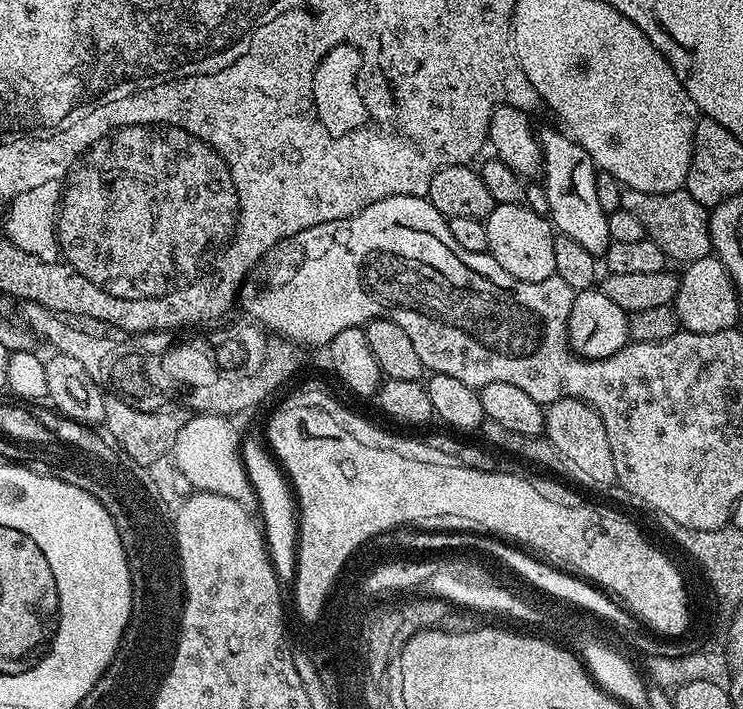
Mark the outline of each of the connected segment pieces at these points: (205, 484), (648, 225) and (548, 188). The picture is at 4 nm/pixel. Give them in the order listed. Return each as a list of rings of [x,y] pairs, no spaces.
[[[189,415],[182,430],[178,430],[178,438],[172,443],[170,456],[185,481],[193,484],[193,489],[222,494],[226,498],[234,498],[234,502],[252,506],[256,504],[256,492],[248,481],[240,457],[242,432],[232,424],[235,423],[227,416]]]
[[[624,188],[620,206],[630,214],[634,214],[638,222],[642,222],[645,237],[653,240],[669,261],[691,262],[713,255],[708,226],[709,209],[703,204],[694,202],[694,198],[686,190],[666,194],[646,194],[642,190]]]
[[[541,127],[538,132],[540,152],[544,156],[542,187],[546,194],[548,216],[552,221],[552,227],[559,235],[574,238],[574,242],[578,242],[590,254],[594,254],[597,258],[603,257],[612,239],[608,213],[602,210],[598,202],[596,163],[567,131],[556,128]]]

